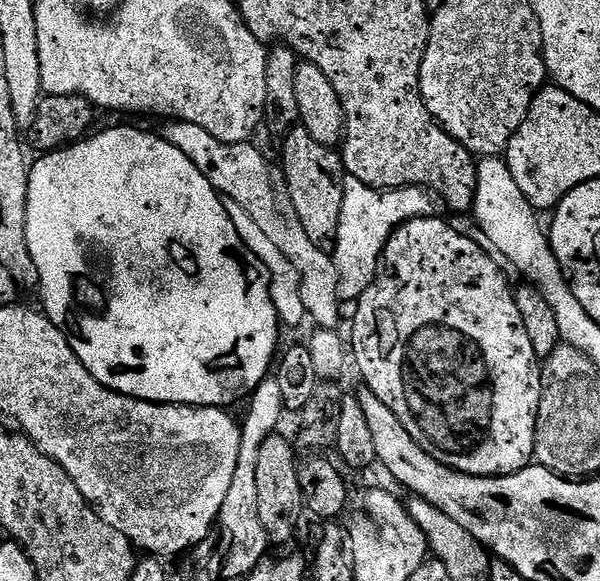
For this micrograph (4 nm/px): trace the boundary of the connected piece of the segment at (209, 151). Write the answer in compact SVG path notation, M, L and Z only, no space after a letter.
M173 120L165 125L168 126L162 130L164 140L174 147L178 147L182 151L182 155L186 155L186 159L190 159L190 163L194 163L194 167L198 167L198 171L202 171L202 175L206 175L206 179L210 179L210 183L221 197L234 199L234 203L238 203L238 207L242 207L242 211L246 211L246 215L250 215L250 219L254 219L254 223L258 223L258 227L262 227L262 232L270 238L270 243L274 243L274 247L278 247L278 251L282 251L282 255L286 255L286 259L290 259L294 271L298 271L298 275L302 279L302 303L305 314L311 320L313 317L317 321L315 324L321 329L336 329L339 326L342 302L338 297L338 276L334 263L325 250L314 247L314 243L310 243L302 223L298 223L295 213L291 208L286 207L281 186L278 181L278 186L276 186L276 181L272 178L272 165L264 158L263 151L255 149L255 144L247 141L222 143L222 139L214 139L214 135L210 135L210 131L202 131L202 127L198 127L194 123Z

